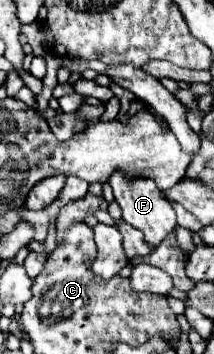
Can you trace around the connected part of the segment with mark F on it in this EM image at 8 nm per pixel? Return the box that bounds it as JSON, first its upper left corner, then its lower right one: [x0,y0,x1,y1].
[110,171,176,247]

